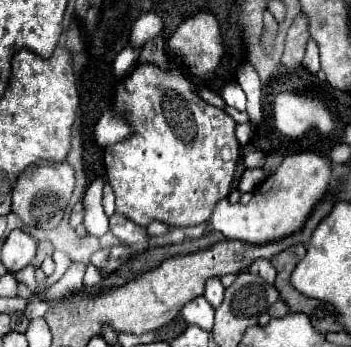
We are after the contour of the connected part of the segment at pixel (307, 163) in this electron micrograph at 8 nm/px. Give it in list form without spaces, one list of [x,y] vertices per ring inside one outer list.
[[[294,153],[286,155],[280,167],[266,181],[258,185],[248,205],[230,205],[228,199],[216,203],[212,217],[208,219],[206,233],[222,233],[230,241],[242,241],[250,245],[266,245],[304,229],[312,209],[326,197],[332,181],[332,163],[328,157],[316,153]]]

